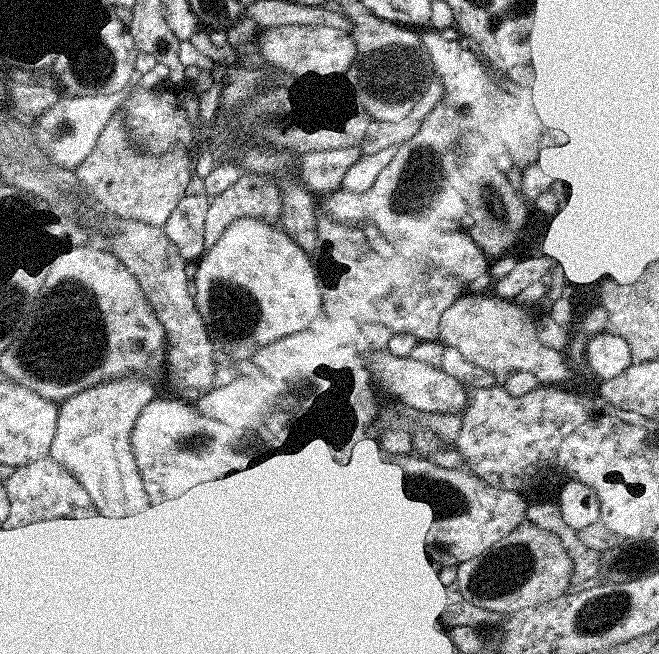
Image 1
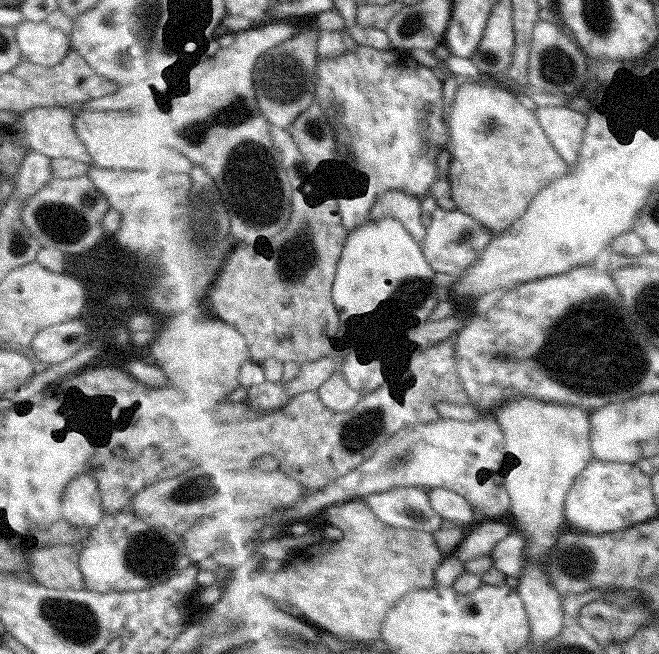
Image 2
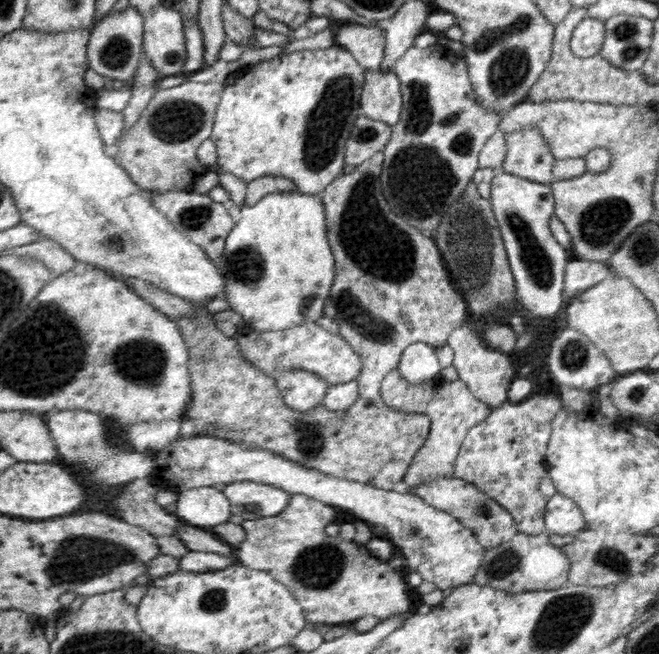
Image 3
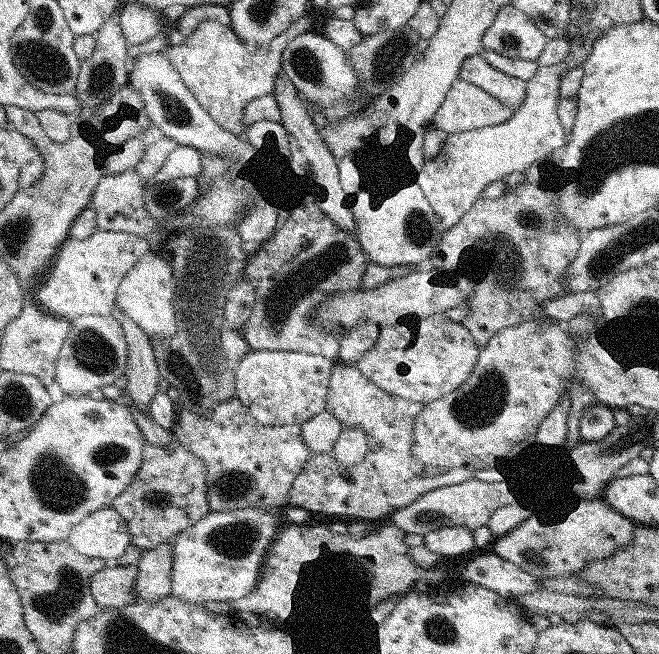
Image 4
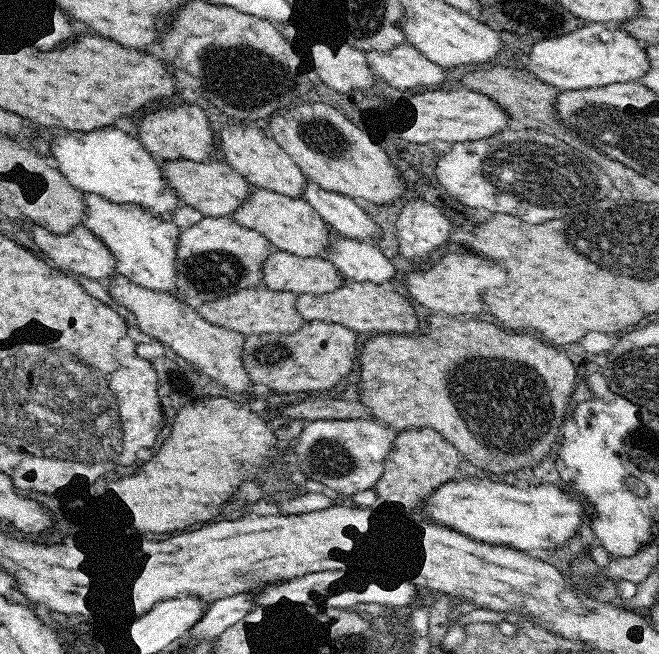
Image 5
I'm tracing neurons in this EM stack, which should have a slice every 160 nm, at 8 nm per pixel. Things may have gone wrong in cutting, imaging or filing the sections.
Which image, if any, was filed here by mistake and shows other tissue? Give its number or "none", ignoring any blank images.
5

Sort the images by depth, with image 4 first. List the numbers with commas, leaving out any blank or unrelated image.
4, 3, 2, 1

